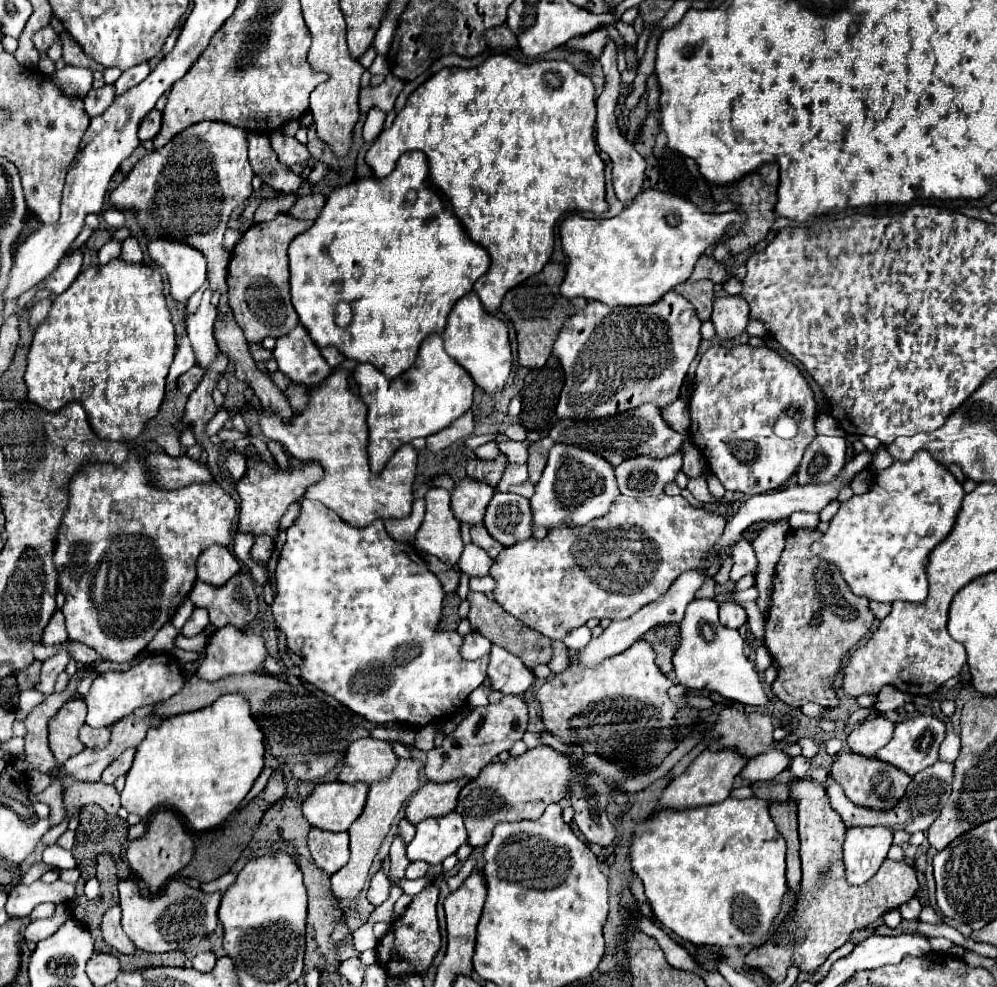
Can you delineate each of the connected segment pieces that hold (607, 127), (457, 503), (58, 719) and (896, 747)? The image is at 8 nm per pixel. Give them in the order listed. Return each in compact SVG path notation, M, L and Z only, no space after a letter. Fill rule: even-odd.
M607 40L607 46L601 54L601 66L603 66L603 72L605 72L605 88L601 92L601 96L597 98L597 146L599 150L607 152L611 162L613 162L613 188L615 188L615 194L621 202L629 204L637 192L641 190L643 186L643 172L645 172L645 160L643 156L633 148L633 144L629 144L623 136L621 136L621 130L619 130L619 124L617 124L617 114L615 114L615 106L617 106L617 98L619 98L619 92L621 92L621 76L619 76L619 70L617 70L617 44L613 40Z
M463 478L455 490L451 492L451 508L459 522L465 524L481 524L485 516L485 508L493 498L495 490L485 486L485 482L473 482L473 478Z
M69 700L67 704L63 704L61 710L49 720L49 748L51 748L53 756L57 758L57 764L63 764L67 758L85 750L83 742L79 740L79 736L75 732L75 710L71 712L71 702L75 702L75 700Z
M921 714L917 718L903 720L903 722L895 724L895 732L893 732L891 742L885 748L881 748L879 754L875 754L875 758L907 772L909 776L915 776L917 772L921 772L927 766L937 762L937 752L939 752L943 738L945 738L945 732L947 732L945 722L939 720L937 716L931 716L931 714Z

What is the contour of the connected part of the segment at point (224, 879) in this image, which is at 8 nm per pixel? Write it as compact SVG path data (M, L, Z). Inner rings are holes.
M228 872L221 877L217 878L216 880L201 884L200 889L207 893L213 892L221 892L222 894L235 882L237 874L233 874L233 872Z

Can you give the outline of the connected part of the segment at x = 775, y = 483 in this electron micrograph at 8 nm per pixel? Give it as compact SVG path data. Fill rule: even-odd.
M713 344L701 356L701 362L697 366L693 390L689 396L689 410L691 410L689 438L705 456L707 464L711 466L711 472L723 482L725 490L743 492L747 496L771 492L777 490L781 484L785 484L787 478L797 472L805 448L817 436L813 428L815 424L813 390L809 388L807 380L801 376L795 364L787 362L767 346L753 348L745 344L745 346L725 348L721 344ZM791 412L799 416L797 436L785 440L773 432L773 426L781 414L791 414Z

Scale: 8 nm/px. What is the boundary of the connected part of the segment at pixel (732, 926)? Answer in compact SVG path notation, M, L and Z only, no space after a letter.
M727 798L721 804L713 804L713 806L701 806L701 808L691 808L691 810L663 810L657 812L653 818L649 816L643 824L637 826L635 836L631 840L631 868L633 872L643 880L645 886L645 896L653 908L653 914L657 916L657 920L667 926L669 930L673 930L679 938L691 942L691 944L713 944L713 946L761 946L765 944L771 934L769 930L773 928L773 920L777 918L779 910L781 910L781 900L783 894L787 892L787 880L785 880L785 840L779 836L775 822L769 814L769 802L759 800L759 798L745 798L745 800L735 800L735 798Z

